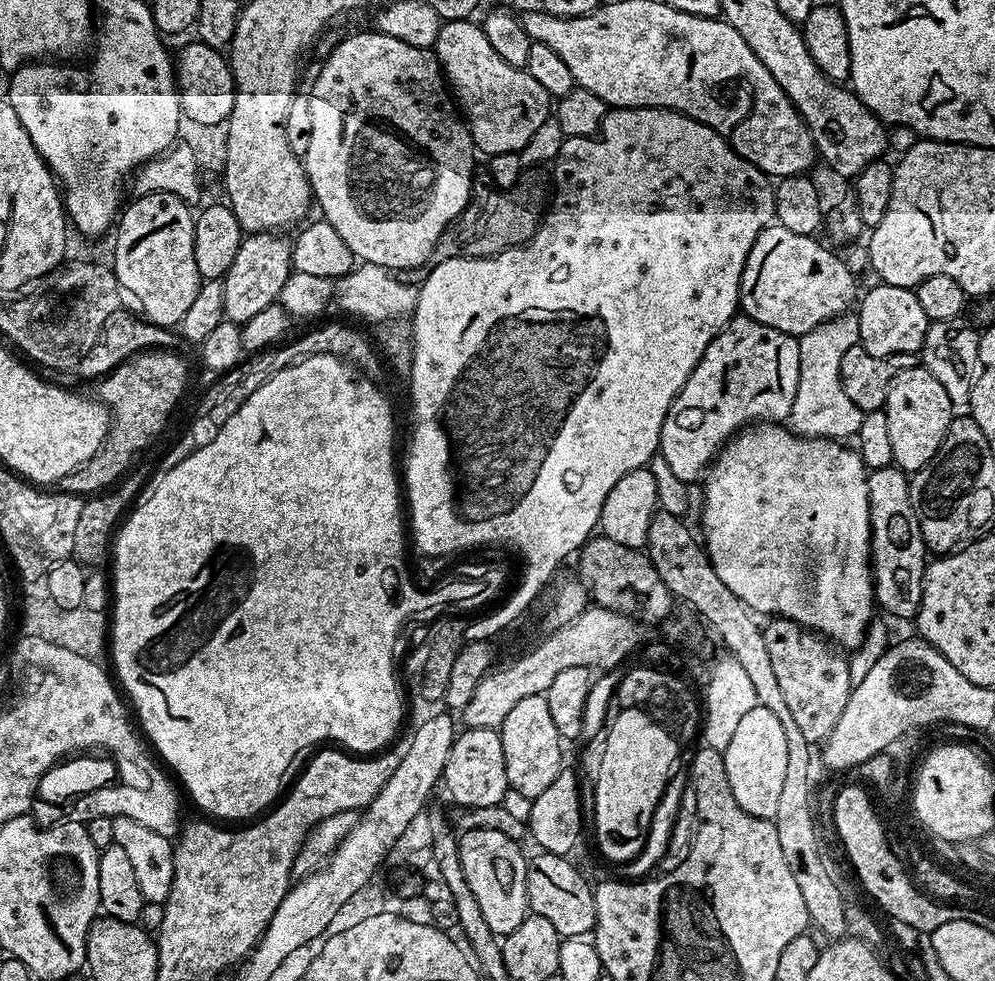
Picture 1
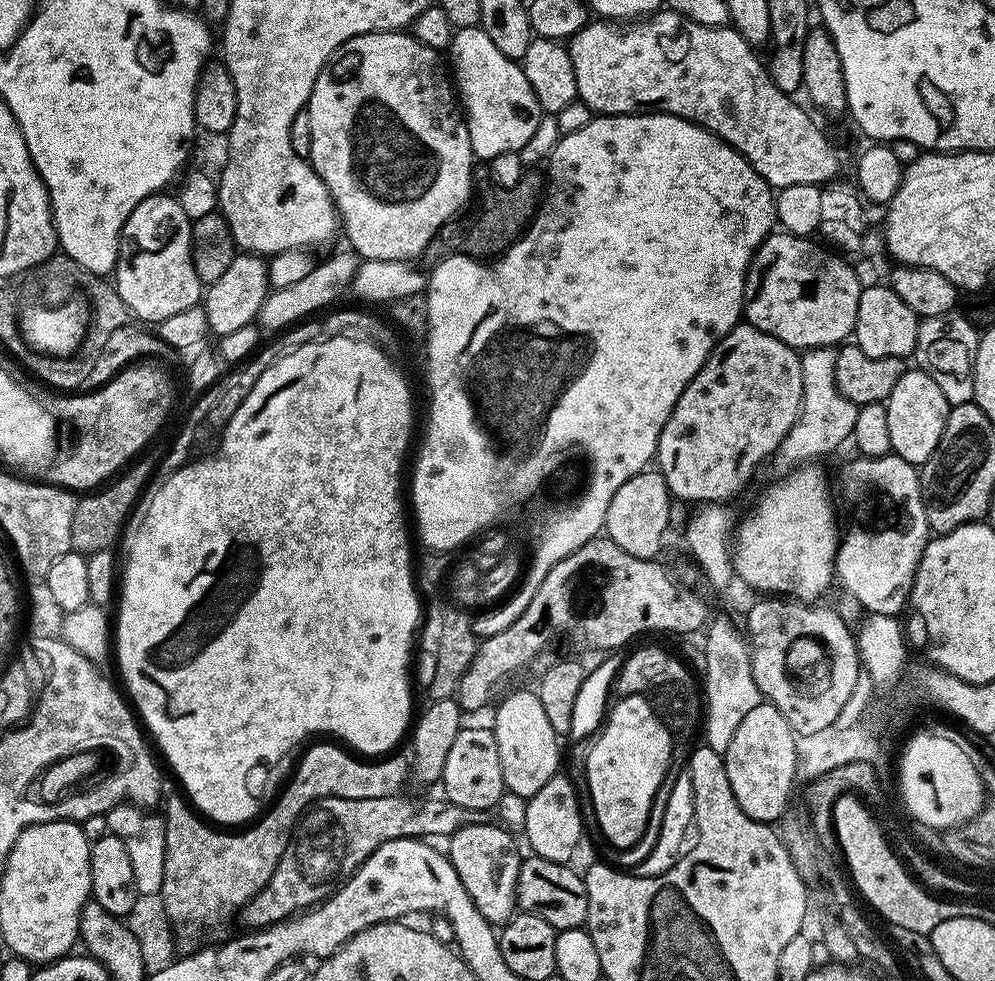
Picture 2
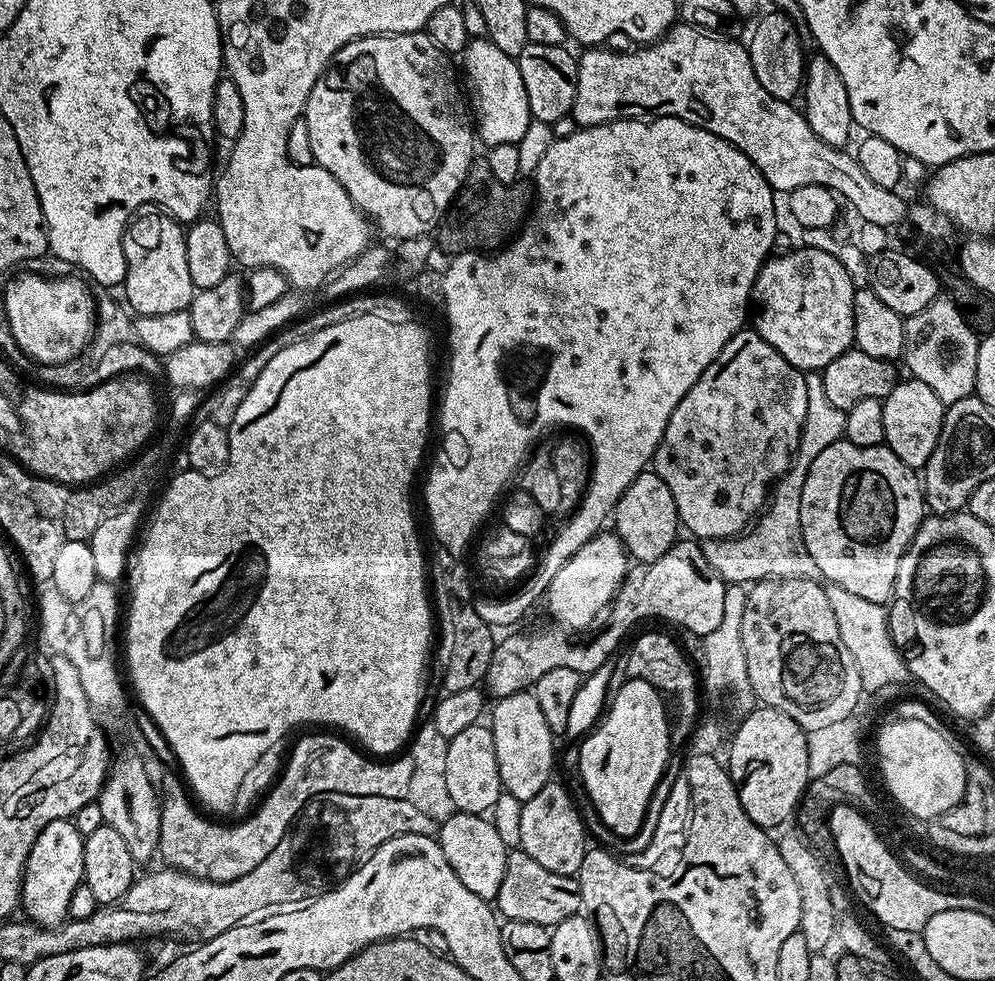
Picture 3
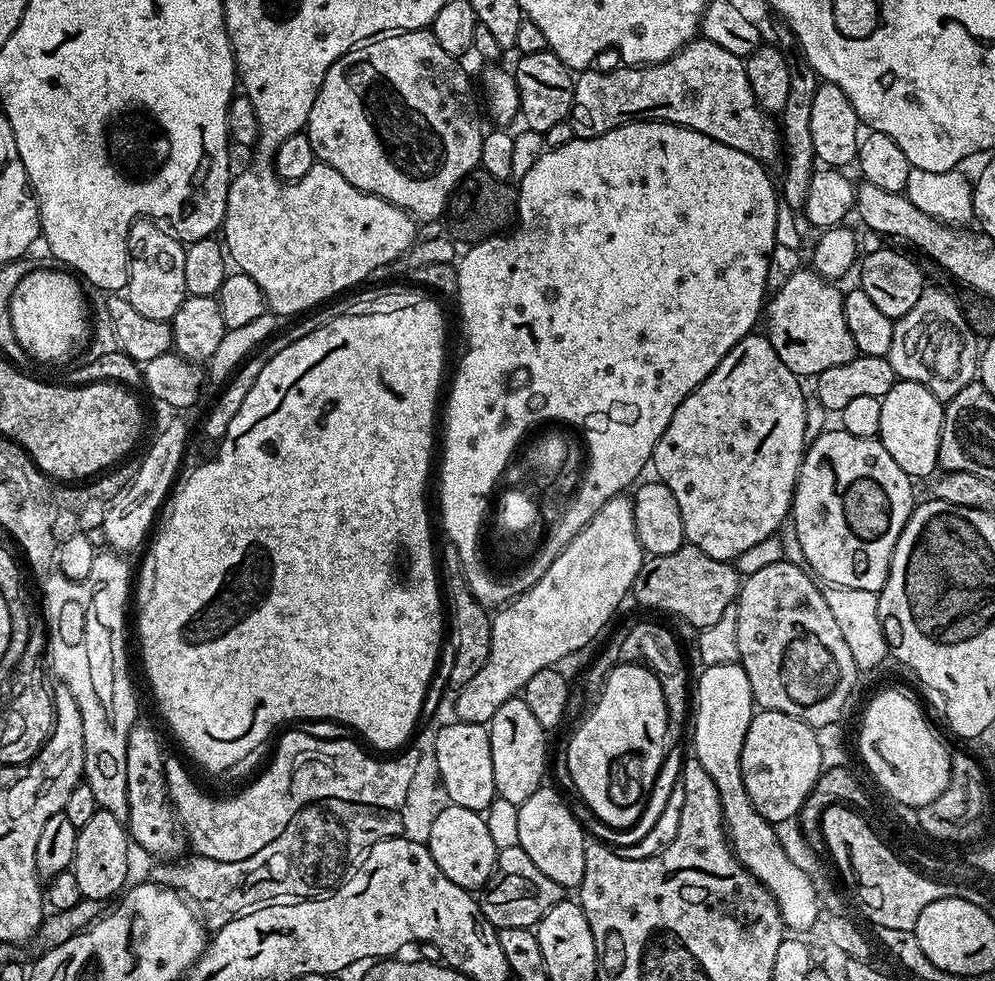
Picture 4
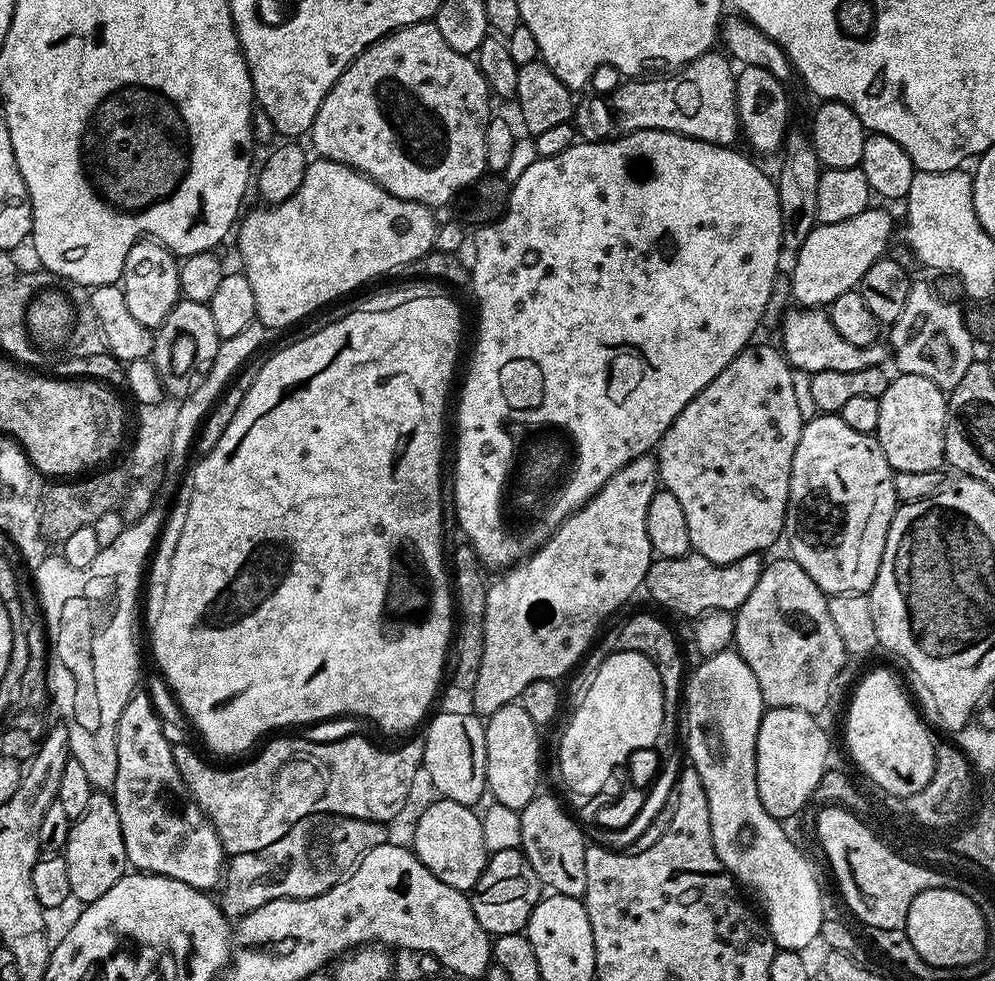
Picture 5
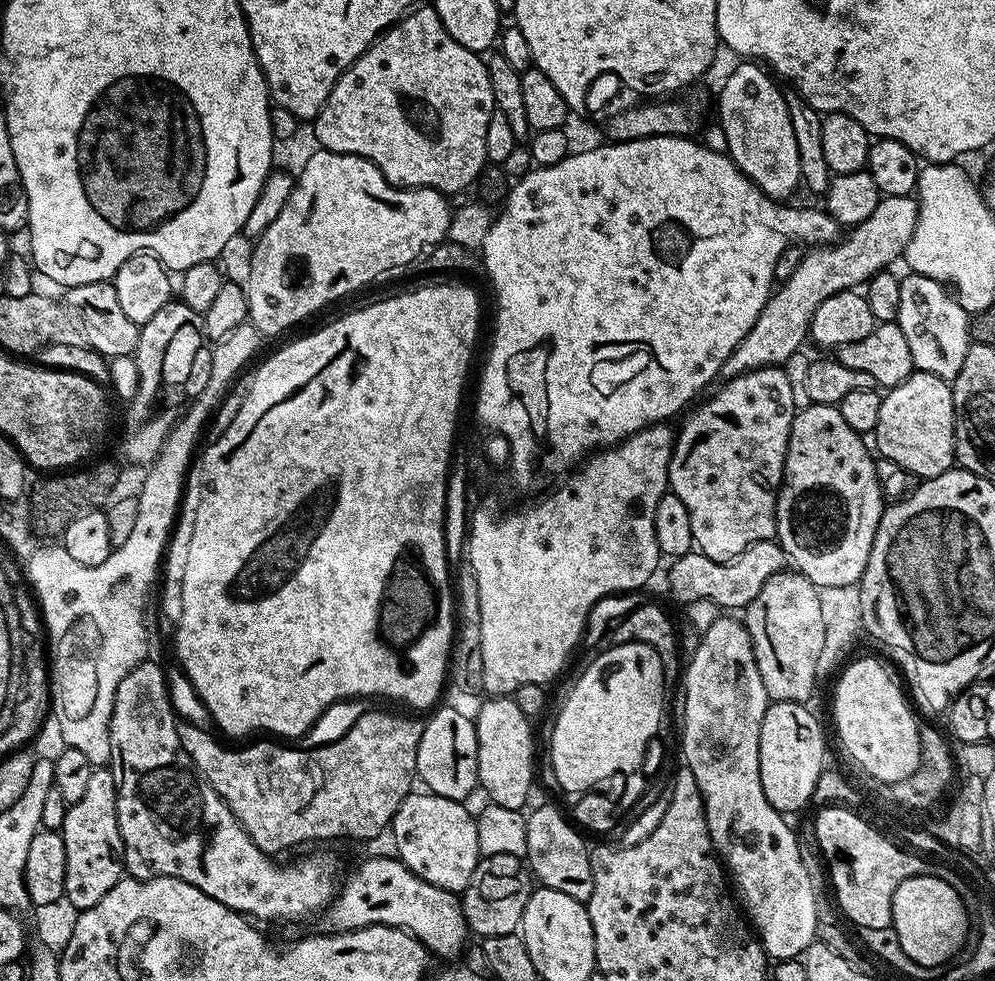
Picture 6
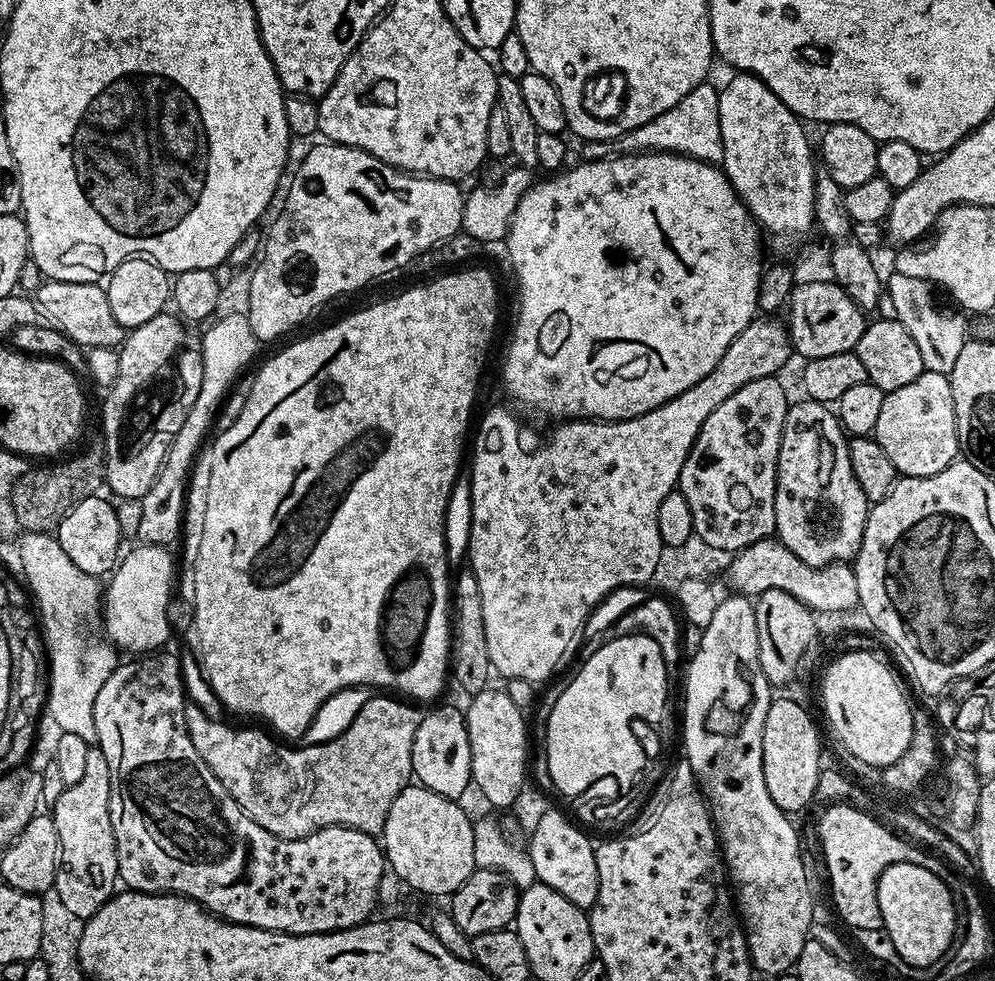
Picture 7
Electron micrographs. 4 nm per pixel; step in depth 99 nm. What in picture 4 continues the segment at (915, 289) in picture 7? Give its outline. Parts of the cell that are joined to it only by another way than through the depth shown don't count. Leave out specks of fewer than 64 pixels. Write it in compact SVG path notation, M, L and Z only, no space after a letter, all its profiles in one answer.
M925 287L922 298L914 302L914 310L895 321L895 326L894 342L890 342L887 358L899 379L926 386L942 402L952 400L958 390L977 379L978 338L961 314L955 295Z

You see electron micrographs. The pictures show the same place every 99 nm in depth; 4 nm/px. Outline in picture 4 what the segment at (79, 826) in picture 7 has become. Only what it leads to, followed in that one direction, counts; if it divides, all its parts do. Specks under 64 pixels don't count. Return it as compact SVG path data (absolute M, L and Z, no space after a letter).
M97 810L94 818L90 818L90 822L86 822L86 826L77 831L70 871L77 876L78 890L83 899L107 902L129 883L128 848L130 849L130 837L125 821L109 812Z

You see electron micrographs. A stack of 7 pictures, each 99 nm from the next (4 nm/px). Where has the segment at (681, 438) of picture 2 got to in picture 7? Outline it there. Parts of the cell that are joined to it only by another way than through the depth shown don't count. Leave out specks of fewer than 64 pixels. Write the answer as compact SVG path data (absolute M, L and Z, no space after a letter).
M767 376L746 382L742 390L734 390L734 394L730 394L730 398L706 418L680 471L678 490L686 498L694 517L694 535L707 545L733 554L754 542L769 539L776 531L776 467L782 426L790 403L790 397L778 381L776 376Z

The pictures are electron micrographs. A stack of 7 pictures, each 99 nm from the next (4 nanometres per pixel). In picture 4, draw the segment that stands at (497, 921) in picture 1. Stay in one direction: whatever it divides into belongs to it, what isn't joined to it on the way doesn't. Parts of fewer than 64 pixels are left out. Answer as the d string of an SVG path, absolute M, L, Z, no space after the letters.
M450 803L442 810L430 828L427 842L434 862L438 862L438 870L450 878L458 886L469 890L483 889L496 869L497 848L490 838L490 830L486 830L486 822L481 813L466 810L462 806Z

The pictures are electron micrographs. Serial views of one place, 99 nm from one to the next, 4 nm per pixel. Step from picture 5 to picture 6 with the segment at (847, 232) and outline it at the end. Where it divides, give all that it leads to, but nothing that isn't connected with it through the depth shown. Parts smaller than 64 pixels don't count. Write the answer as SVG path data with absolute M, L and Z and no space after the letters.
M881 196L878 210L874 210L866 222L855 225L849 236L847 233L834 244L821 244L805 251L794 274L768 297L750 334L746 334L730 358L726 358L720 376L731 378L755 368L787 365L787 360L809 339L814 310L834 294L867 285L874 274L885 271L896 259L899 261L914 234L918 218L919 206L912 196Z

